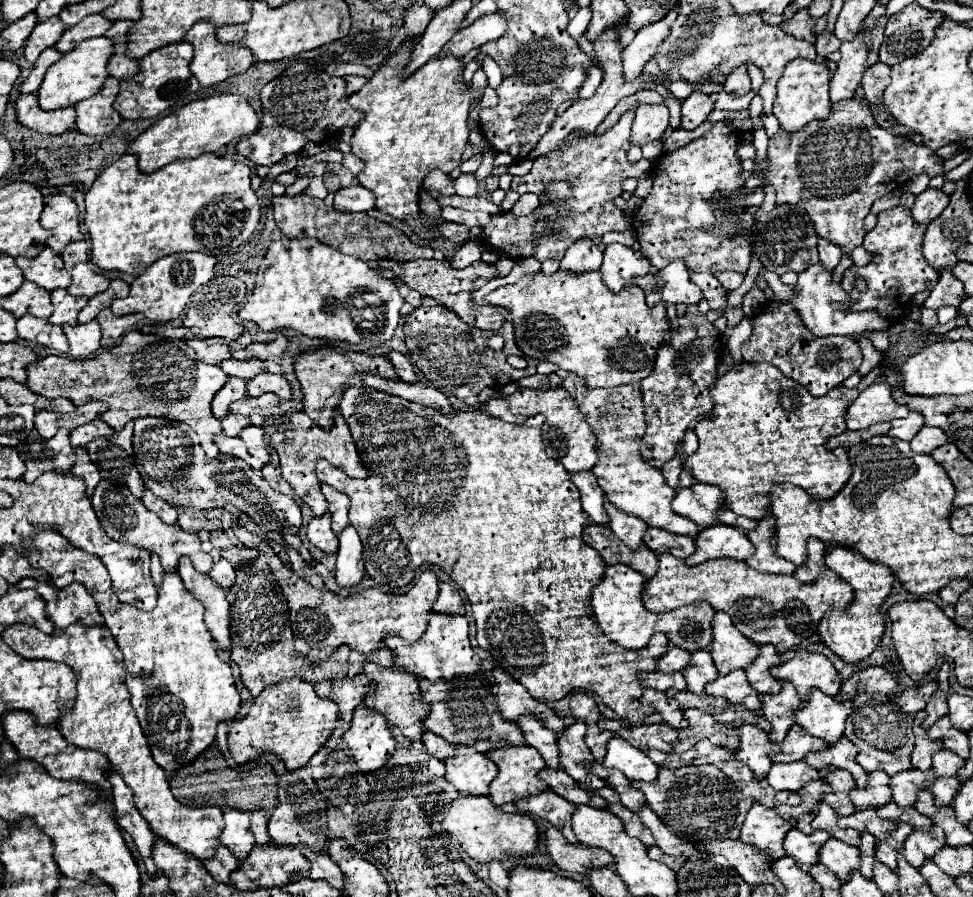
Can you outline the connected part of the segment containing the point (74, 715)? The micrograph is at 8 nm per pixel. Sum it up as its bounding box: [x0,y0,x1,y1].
[1,624,223,860]

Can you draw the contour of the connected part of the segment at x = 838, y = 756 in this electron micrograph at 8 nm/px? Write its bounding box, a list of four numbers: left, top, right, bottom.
[805,738,867,788]

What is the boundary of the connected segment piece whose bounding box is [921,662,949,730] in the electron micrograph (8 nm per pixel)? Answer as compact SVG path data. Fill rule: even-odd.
M945 662L939 672L937 672L937 690L933 692L933 696L927 700L927 706L925 706L925 712L927 712L927 718L923 720L923 728L927 730L935 720L939 720L941 716L947 714L947 696L949 696L949 664Z

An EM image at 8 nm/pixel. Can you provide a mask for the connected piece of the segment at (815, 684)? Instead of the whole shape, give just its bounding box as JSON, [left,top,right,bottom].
[771,652,843,700]

